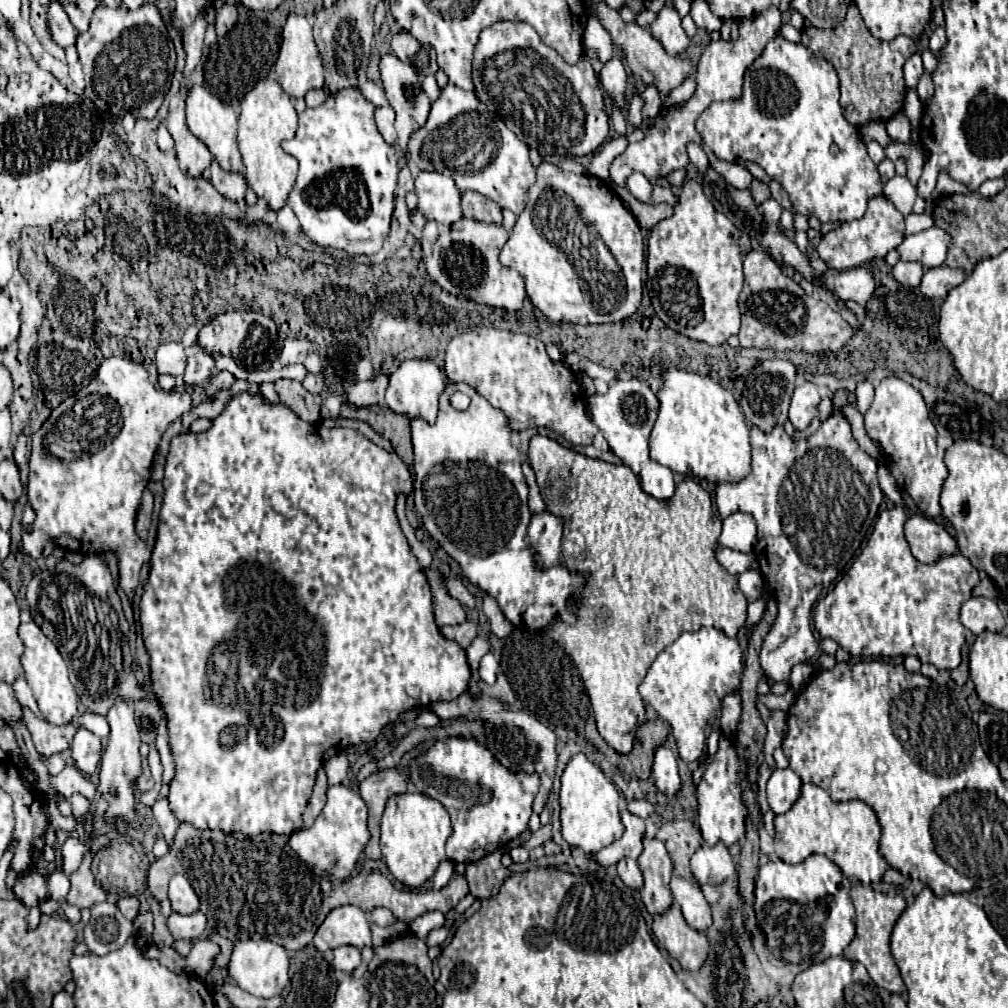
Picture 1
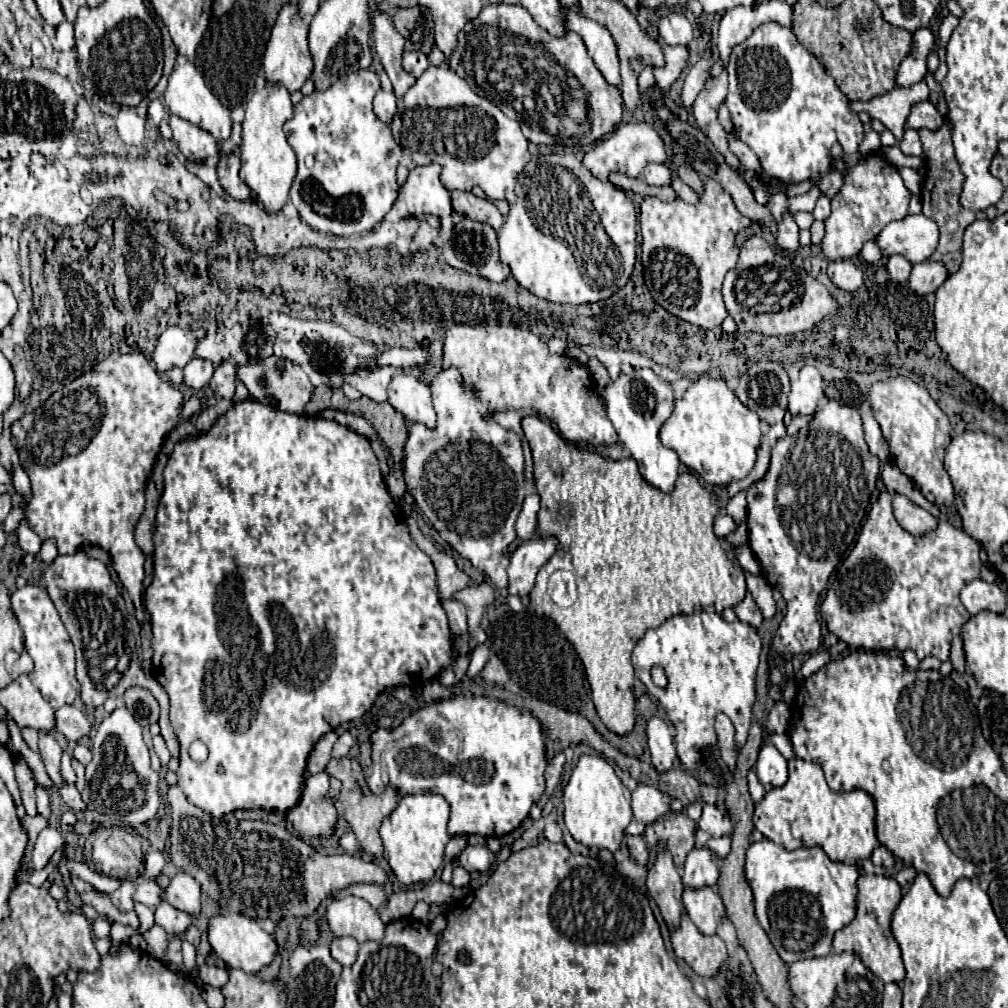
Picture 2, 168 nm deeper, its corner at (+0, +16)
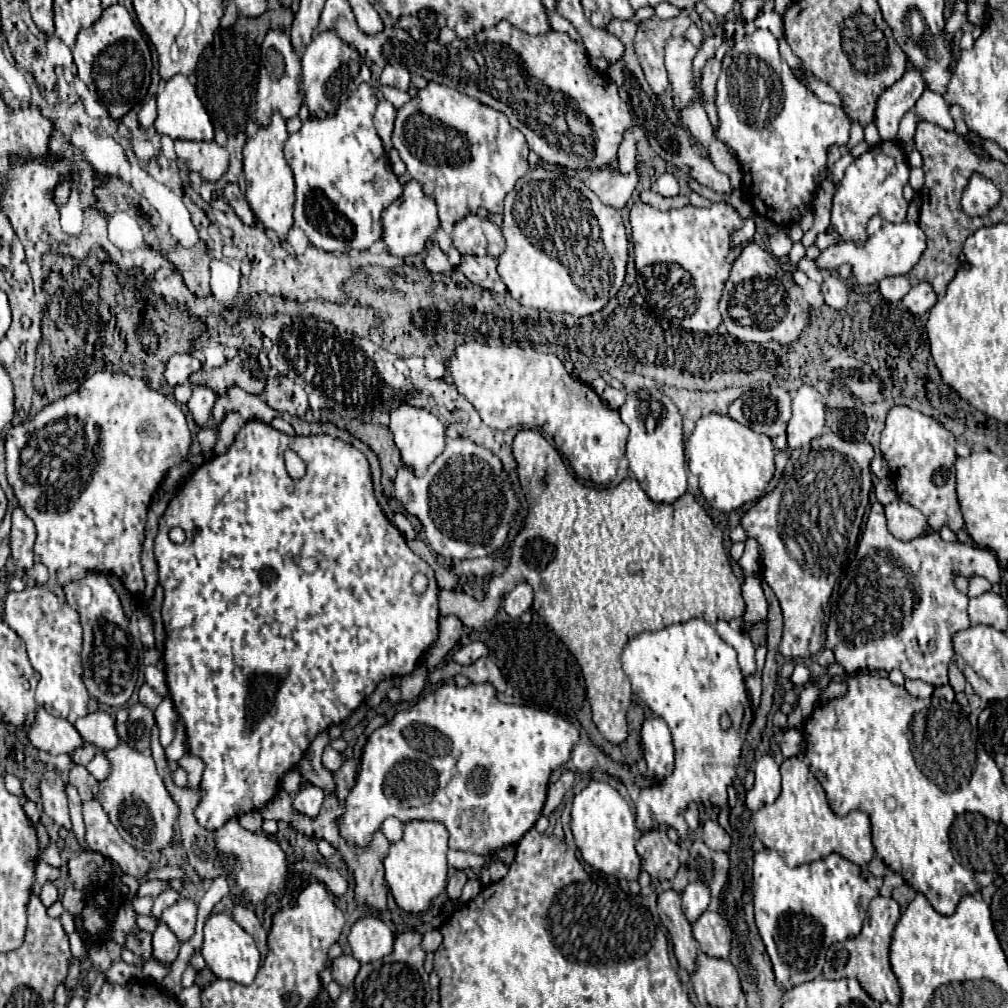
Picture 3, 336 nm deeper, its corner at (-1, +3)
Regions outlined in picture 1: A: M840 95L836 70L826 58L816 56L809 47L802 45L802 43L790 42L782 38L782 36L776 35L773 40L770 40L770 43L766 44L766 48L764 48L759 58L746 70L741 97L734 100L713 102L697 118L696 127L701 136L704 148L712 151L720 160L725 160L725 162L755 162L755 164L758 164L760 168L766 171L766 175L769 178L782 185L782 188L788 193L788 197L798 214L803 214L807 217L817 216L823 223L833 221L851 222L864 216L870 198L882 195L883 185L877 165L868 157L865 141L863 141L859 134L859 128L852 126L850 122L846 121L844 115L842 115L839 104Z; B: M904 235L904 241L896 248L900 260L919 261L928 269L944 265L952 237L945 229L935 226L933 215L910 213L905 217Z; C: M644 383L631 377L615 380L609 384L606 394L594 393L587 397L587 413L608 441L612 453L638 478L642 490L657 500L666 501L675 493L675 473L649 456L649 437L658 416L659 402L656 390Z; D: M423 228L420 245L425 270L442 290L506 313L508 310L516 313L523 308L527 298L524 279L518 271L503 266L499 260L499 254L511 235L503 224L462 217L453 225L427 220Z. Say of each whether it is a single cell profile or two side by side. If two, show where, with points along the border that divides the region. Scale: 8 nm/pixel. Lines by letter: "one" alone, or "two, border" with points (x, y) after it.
A: one
B: two, border (934, 226), (919, 231), (905, 236)
C: one
D: one

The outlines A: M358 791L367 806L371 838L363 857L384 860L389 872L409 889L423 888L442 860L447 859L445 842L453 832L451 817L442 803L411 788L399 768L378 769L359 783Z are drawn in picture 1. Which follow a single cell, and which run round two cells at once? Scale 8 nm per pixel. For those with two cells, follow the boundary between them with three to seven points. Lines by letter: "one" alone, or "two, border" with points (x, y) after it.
A: two, border (410, 787), (408, 790), (396, 792), (385, 802), (379, 826), (379, 846), (382, 858)

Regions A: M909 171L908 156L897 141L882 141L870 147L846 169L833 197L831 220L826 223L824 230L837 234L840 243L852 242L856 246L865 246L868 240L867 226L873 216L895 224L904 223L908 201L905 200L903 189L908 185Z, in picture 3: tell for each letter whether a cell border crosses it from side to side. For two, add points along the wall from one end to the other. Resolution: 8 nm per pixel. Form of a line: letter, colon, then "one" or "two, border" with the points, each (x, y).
A: one

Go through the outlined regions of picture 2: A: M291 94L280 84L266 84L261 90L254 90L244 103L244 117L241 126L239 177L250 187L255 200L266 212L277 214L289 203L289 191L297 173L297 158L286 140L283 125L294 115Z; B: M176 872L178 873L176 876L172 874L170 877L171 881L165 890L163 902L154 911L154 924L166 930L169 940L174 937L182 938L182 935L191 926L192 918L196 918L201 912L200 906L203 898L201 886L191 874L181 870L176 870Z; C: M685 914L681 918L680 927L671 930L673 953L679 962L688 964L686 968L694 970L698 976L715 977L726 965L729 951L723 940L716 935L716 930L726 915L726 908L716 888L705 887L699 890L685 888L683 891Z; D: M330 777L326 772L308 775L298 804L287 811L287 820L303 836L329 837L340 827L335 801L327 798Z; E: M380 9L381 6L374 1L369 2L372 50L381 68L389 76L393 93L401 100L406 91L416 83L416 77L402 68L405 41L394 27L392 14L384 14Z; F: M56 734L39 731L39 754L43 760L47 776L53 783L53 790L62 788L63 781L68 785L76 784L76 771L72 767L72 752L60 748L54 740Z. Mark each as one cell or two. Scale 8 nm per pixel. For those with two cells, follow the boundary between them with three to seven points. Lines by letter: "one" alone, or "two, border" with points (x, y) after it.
A: one
B: two, border (164, 897), (170, 904), (177, 909), (185, 911), (192, 917)
C: two, border (686, 912), (689, 920), (702, 933), (715, 935)
D: one
E: one
F: two, border (64, 750), (60, 758), (60, 773), (63, 780)

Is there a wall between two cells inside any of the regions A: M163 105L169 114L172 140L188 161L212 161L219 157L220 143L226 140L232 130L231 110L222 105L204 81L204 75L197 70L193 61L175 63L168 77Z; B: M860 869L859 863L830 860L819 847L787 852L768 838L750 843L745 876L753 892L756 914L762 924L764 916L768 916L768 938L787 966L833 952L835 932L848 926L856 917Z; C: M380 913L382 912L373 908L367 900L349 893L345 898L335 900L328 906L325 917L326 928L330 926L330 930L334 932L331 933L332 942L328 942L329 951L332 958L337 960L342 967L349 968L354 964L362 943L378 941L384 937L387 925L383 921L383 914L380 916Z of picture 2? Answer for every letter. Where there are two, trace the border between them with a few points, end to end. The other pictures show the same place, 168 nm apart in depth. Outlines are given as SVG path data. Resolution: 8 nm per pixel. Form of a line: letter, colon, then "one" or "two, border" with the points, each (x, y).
A: two, border (169, 115), (178, 115), (205, 129), (219, 143)
B: one
C: two, border (332, 937), (350, 935), (360, 945)

